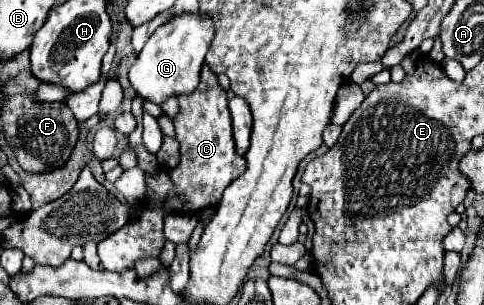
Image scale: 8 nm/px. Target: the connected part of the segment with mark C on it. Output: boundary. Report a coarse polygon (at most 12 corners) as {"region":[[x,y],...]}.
{"region":[[201,74],[173,118],[181,158],[97,244],[105,270],[159,258],[163,218],[217,208],[247,168],[227,92]]}

